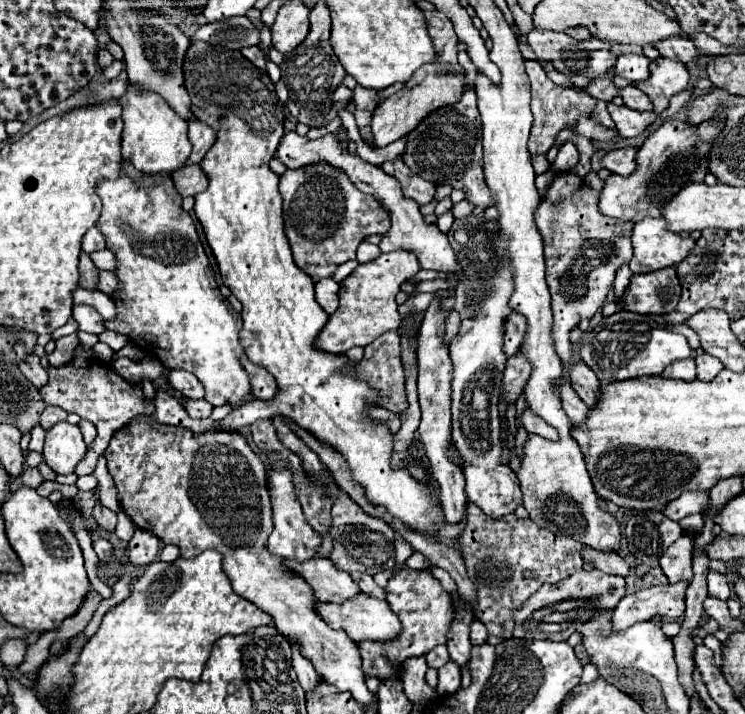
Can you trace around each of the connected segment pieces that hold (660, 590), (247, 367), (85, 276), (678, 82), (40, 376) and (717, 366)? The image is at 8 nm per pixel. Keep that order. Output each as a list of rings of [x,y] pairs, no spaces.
[[[688,583],[656,585],[642,589],[634,595],[626,595],[614,609],[614,629],[626,629],[638,621],[648,621],[654,615],[680,619],[684,615],[684,593]]]
[[[246,353],[240,357],[240,363],[244,367],[244,371],[248,373],[250,377],[250,385],[252,385],[252,393],[258,397],[258,399],[272,399],[274,393],[276,393],[276,383],[274,383],[274,377],[270,377],[270,373],[258,365],[254,365]]]
[[[80,251],[80,263],[78,263],[78,271],[80,271],[80,279],[78,279],[78,285],[80,287],[88,287],[88,289],[94,289],[94,283],[98,281],[98,269],[94,267],[92,259]]]
[[[658,57],[650,61],[650,77],[634,83],[654,103],[654,111],[662,113],[668,107],[672,95],[680,93],[688,85],[688,69],[680,61]]]
[[[28,355],[24,361],[20,361],[20,363],[16,363],[18,367],[20,367],[20,371],[22,371],[22,375],[28,379],[28,381],[32,381],[34,383],[34,387],[44,387],[46,383],[48,383],[48,373],[42,369],[42,365],[40,365],[40,357],[38,355]]]
[[[706,353],[696,355],[696,373],[698,373],[696,377],[700,381],[712,381],[722,369],[724,369],[722,363],[718,359],[714,359],[712,355],[706,355]]]

